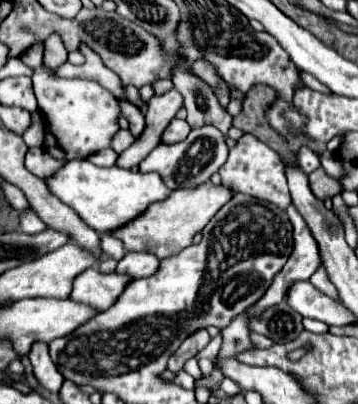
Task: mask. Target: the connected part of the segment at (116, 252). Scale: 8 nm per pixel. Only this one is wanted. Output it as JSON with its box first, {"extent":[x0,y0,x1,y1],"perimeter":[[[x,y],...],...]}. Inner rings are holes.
{"extent":[100,233,124,261],"perimeter":[[[102,233],[100,239],[102,239],[100,249],[102,249],[102,253],[104,253],[106,257],[112,257],[112,259],[116,259],[116,261],[118,261],[120,257],[124,257],[124,247],[122,247],[122,243],[120,243],[114,235]]]}

